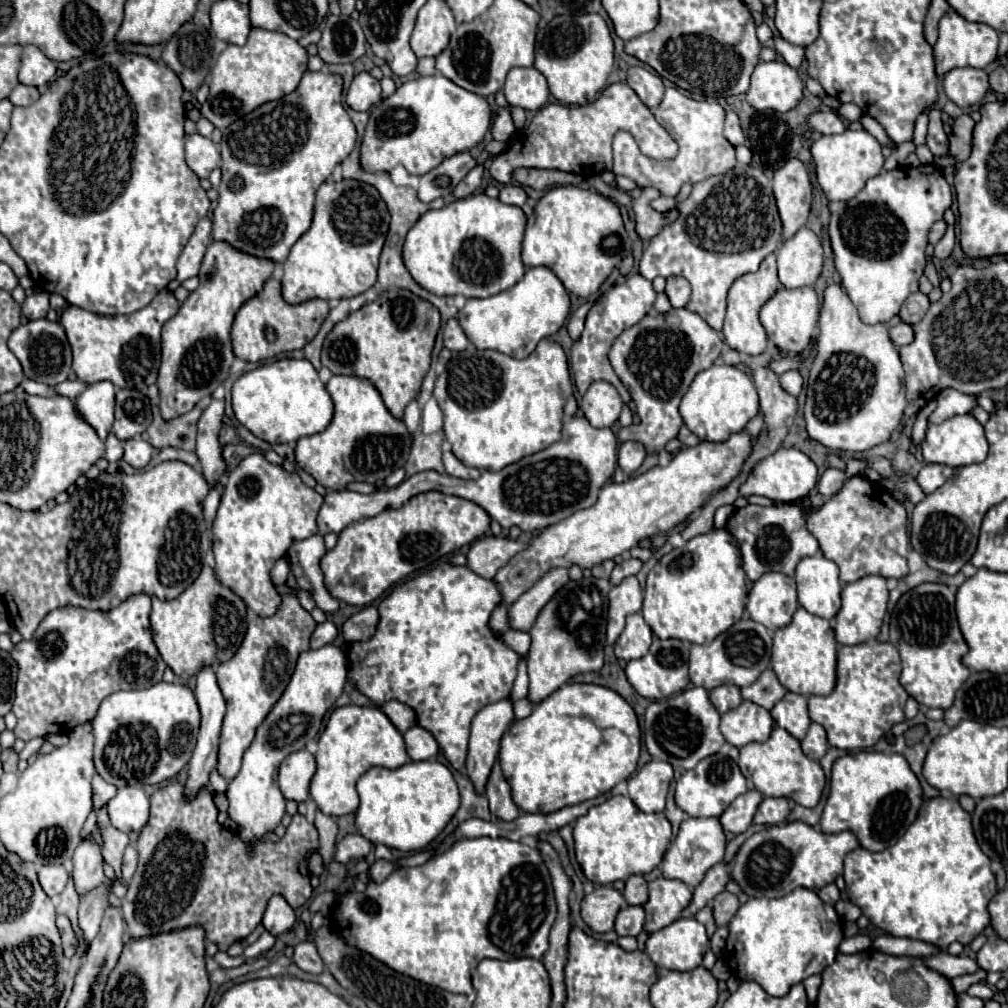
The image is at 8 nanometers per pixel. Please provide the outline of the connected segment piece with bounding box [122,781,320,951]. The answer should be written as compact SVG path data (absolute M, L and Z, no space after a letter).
M172 781L170 785L162 787L150 797L150 821L142 829L136 849L138 849L138 869L128 885L128 893L122 899L122 915L128 925L128 935L136 937L150 937L156 933L174 933L186 927L202 927L206 931L206 939L214 941L220 951L226 951L232 943L242 941L248 937L266 911L268 901L274 895L280 895L292 905L292 909L304 907L312 897L310 887L310 873L308 873L308 859L314 851L320 849L318 831L312 823L306 821L302 815L294 815L292 823L286 829L286 835L278 841L260 841L254 853L234 835L232 831L224 829L218 821L218 809L212 801L210 791L200 791L198 797L188 803L182 795L182 785Z

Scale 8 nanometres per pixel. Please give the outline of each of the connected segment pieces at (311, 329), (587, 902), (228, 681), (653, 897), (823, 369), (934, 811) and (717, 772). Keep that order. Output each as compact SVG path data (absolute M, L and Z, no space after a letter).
M268 279L264 283L264 289L258 295L254 295L250 301L246 301L236 313L230 333L234 355L242 361L258 363L272 359L280 353L298 351L316 337L320 325L328 317L328 311L330 311L328 301L322 299L312 299L300 305L288 305L280 293L280 281Z
M596 887L590 895L582 899L582 919L584 923L596 931L606 933L614 929L616 913L626 905L620 891L614 887Z
M282 595L282 605L276 615L252 619L236 655L216 667L216 679L226 701L226 717L220 733L216 769L226 781L232 781L232 777L236 777L242 755L254 741L258 725L272 711L272 705L280 699L280 693L284 693L296 667L298 655L308 649L308 639L314 627L316 621L308 611L300 607L298 599L292 595Z
M654 879L648 885L650 899L644 905L646 911L646 925L644 931L652 933L658 931L672 921L680 917L680 911L690 903L692 899L692 889L684 885L684 881L676 879Z
M828 285L824 289L824 301L820 309L818 321L818 345L816 345L816 359L810 369L808 379L808 395L804 407L804 419L808 427L808 435L834 451L866 451L890 439L892 431L900 425L902 413L906 409L904 397L904 371L898 357L898 347L890 341L886 325L866 325L860 321L856 307L848 299L842 285Z
M932 797L922 803L916 821L898 839L896 845L874 853L864 847L854 849L844 859L844 881L848 899L862 909L862 913L894 937L910 937L928 941L940 949L946 949L952 941L968 945L984 927L990 925L986 911L988 901L996 895L996 879L990 871L990 859L980 851L966 813L954 797Z
M724 753L706 757L694 769L686 771L676 785L676 805L690 817L720 817L722 811L742 793L746 793L746 777L740 773L738 765Z

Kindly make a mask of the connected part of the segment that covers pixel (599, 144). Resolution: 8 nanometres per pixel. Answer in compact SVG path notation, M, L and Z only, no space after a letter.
M626 83L608 85L602 95L588 105L546 105L542 107L528 127L516 131L506 149L496 155L490 163L490 175L506 185L512 181L512 173L520 167L536 169L558 169L592 177L602 171L610 171L610 147L616 131L628 131L634 135L640 151L656 161L668 161L676 157L678 145L668 131L654 119L652 111L638 99L638 95Z

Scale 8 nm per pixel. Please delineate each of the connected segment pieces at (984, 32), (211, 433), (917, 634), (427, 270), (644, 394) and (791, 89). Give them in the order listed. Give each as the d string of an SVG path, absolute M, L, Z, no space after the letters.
M948 11L938 25L938 41L934 45L934 57L936 57L936 75L944 77L944 73L956 69L956 67L976 67L986 69L994 59L998 51L998 33L984 25L984 23L970 23L964 17L960 17L956 11Z
M212 399L198 421L198 447L196 455L202 463L202 473L210 483L216 483L226 473L226 463L222 459L222 447L218 443L218 433L224 417L224 399Z
M924 583L924 585L918 585L916 589L910 589L908 593L904 593L892 611L890 643L898 649L900 659L902 659L900 683L906 689L906 693L926 707L948 709L954 701L956 691L970 675L970 669L962 665L962 655L968 651L968 647L966 647L966 641L958 629L952 589L942 585L942 583Z
M484 193L470 195L466 199L452 201L444 205L442 209L430 209L416 221L416 225L406 233L404 239L404 265L412 273L412 279L428 289L432 295L462 295L466 299L476 297L492 297L520 281L520 277L526 273L526 267L520 259L520 243L524 237L526 227L526 215L520 207L504 205L500 199L490 199Z
M672 309L666 315L650 311L642 321L628 327L614 341L608 357L636 403L640 425L622 427L620 441L640 441L648 451L662 451L682 427L678 405L688 385L696 373L708 369L716 361L722 349L722 335L688 309Z
M768 61L758 63L750 89L746 93L746 101L754 109L772 109L772 111L790 111L804 97L804 83L798 71L784 61Z

